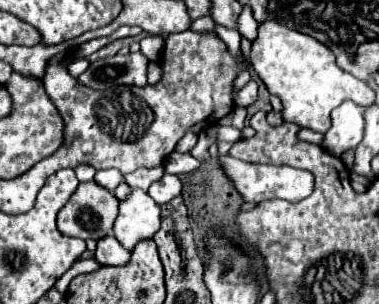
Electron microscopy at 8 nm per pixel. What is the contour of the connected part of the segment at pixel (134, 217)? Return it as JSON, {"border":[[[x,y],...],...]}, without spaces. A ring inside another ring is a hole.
{"border":[[[134,189],[126,201],[120,203],[120,213],[114,221],[114,237],[126,247],[134,249],[138,241],[152,239],[160,229],[160,205],[142,189]]]}

